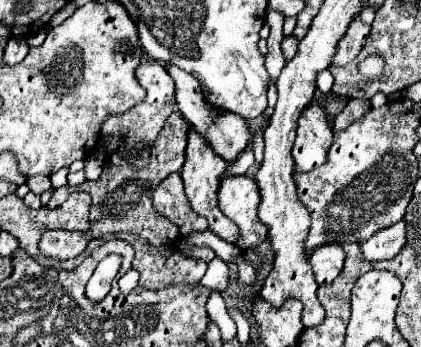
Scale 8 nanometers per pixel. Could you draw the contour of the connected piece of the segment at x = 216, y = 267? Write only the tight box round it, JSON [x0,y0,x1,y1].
[201,258,229,292]

